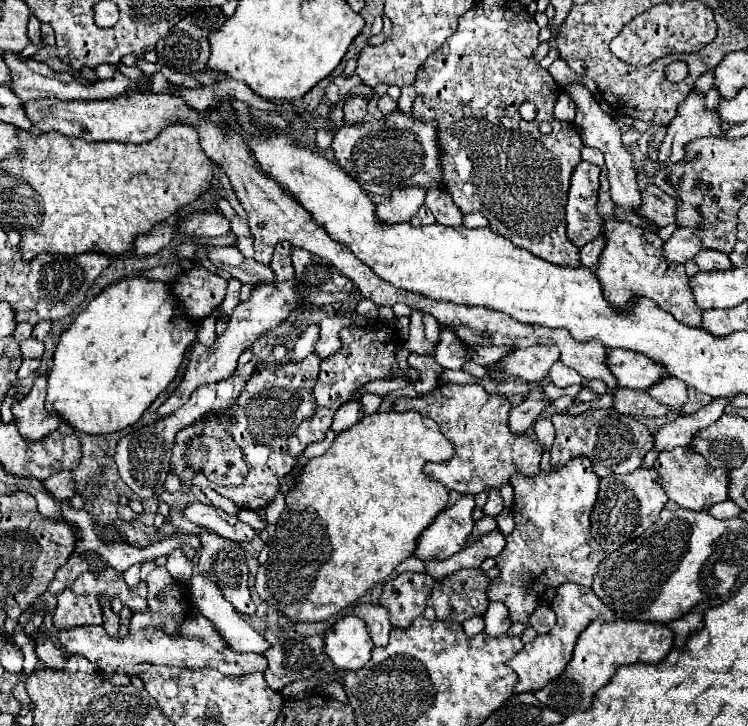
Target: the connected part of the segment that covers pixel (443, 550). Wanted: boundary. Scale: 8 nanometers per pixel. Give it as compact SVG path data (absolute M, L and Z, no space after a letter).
M462 496L454 506L442 510L436 520L426 528L426 532L418 538L418 548L414 552L416 558L448 558L460 552L474 528L474 496Z

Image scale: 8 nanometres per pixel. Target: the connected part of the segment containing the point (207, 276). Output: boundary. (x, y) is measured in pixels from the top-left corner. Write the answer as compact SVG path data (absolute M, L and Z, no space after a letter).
M196 264L192 270L184 272L170 284L174 296L180 300L184 312L192 320L206 318L226 294L226 280L202 264Z

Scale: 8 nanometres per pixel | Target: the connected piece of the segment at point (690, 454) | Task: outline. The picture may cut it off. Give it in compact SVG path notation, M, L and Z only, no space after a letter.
M678 446L672 450L664 450L658 454L654 462L654 470L658 472L658 484L666 490L668 498L686 510L706 510L712 504L728 500L728 470L710 468L706 460L696 454L690 446Z

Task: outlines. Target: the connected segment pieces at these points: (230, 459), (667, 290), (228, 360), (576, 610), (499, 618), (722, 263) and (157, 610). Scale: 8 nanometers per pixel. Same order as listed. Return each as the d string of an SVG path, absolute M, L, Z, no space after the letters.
M208 412L194 424L186 426L176 434L174 448L172 448L172 462L170 474L178 476L184 486L192 486L192 478L202 472L208 480L218 486L238 486L244 482L248 466L242 460L242 450L234 442L232 434L228 434L228 426L234 422L234 414L222 412Z
M608 218L602 226L602 238L606 244L600 254L596 276L604 286L604 296L616 308L624 308L630 302L630 298L646 296L652 298L662 310L670 312L680 322L700 326L702 312L694 308L694 298L690 298L688 276L684 272L684 266L666 264L662 260L662 240L654 232L628 222L620 222L616 218Z
M280 242L276 244L276 250L274 250L274 256L272 256L272 262L270 262L270 268L274 270L274 274L278 276L276 278L276 284L266 284L266 286L258 286L252 290L250 298L246 302L240 302L236 308L234 308L234 314L230 318L230 326L226 328L226 332L222 336L216 338L216 342L208 348L200 342L196 342L192 348L190 348L190 362L188 362L188 368L184 372L184 378L182 382L178 384L178 388L170 394L170 398L158 408L158 416L160 418L166 418L170 414L174 414L178 408L182 408L190 394L198 388L198 386L206 386L206 384L214 384L214 382L220 382L228 376L232 376L236 364L238 364L238 356L250 348L250 344L264 332L280 326L290 310L294 310L300 302L298 298L298 292L294 288L294 270L292 270L292 244L290 242Z
M566 582L562 586L558 586L554 600L550 602L550 606L556 612L556 626L548 632L538 636L534 642L526 644L510 662L508 666L518 674L518 688L516 694L520 692L536 692L538 688L544 688L550 680L554 680L556 676L560 676L566 668L566 664L572 658L576 640L580 636L580 632L594 620L604 620L604 622L614 622L616 616L614 612L592 592L592 588L574 584L574 582Z
M490 602L486 614L484 614L484 620L486 620L486 628L484 632L486 634L492 634L492 636L498 636L498 634L506 634L508 628L510 628L510 612L506 608L506 604L502 602Z
M704 248L702 252L698 252L698 256L694 256L694 262L696 262L698 268L704 270L704 272L710 272L710 270L728 270L728 268L732 268L732 264L730 264L730 260L728 260L726 254L718 252L718 250L706 250L706 248Z
M156 568L146 578L148 610L134 612L130 618L129 633L162 628L170 636L180 632L180 623L188 616L190 600L184 596L184 586L168 574L166 568Z

